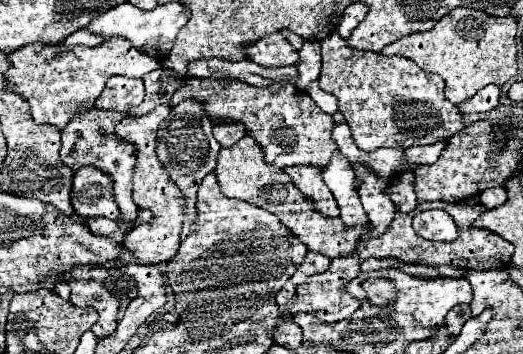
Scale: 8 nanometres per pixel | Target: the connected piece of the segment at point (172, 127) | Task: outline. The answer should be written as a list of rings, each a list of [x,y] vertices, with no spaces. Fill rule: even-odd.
[[[183,101],[177,107],[173,107],[171,115],[167,119],[163,119],[157,129],[157,157],[159,157],[161,165],[165,167],[165,171],[169,173],[169,177],[173,179],[173,183],[177,183],[177,187],[181,187],[181,193],[185,195],[185,215],[187,217],[183,223],[181,241],[189,233],[191,217],[195,213],[197,189],[199,189],[203,177],[207,173],[215,171],[215,167],[217,167],[217,155],[221,151],[221,145],[215,141],[211,129],[213,129],[213,125],[211,125],[209,117],[205,115],[201,103],[195,103],[195,101]]]

